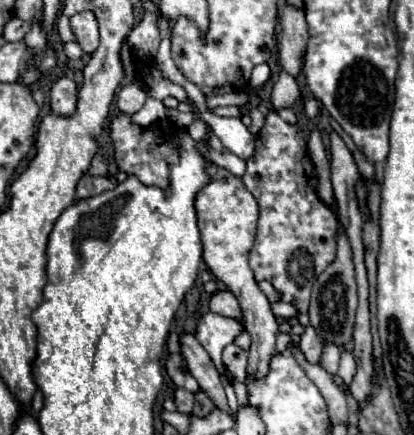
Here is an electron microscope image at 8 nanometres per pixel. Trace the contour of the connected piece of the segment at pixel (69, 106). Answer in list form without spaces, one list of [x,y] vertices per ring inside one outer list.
[[[67,76],[57,78],[53,82],[53,86],[51,86],[49,100],[51,100],[53,112],[65,114],[65,116],[73,114],[75,104],[77,104],[77,84],[71,78],[67,78]]]

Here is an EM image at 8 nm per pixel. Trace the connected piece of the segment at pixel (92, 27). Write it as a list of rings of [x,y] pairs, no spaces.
[[[75,14],[69,18],[75,42],[83,48],[83,54],[89,56],[99,46],[99,32],[93,14]]]

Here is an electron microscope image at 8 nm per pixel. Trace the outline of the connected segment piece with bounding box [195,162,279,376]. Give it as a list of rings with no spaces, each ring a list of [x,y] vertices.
[[[207,162],[207,176],[211,176],[211,184],[207,184],[207,188],[201,188],[199,196],[195,196],[199,232],[203,240],[203,260],[241,304],[243,322],[247,332],[251,334],[247,372],[255,376],[265,376],[269,368],[269,358],[275,354],[275,338],[279,334],[279,324],[275,322],[269,300],[257,286],[255,274],[249,266],[249,252],[251,244],[255,242],[255,224],[259,220],[259,206],[255,204],[255,196],[247,192],[239,176],[233,176],[231,172],[213,162]]]

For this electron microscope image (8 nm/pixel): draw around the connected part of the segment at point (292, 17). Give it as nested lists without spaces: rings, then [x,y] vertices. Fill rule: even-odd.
[[[285,6],[281,14],[281,40],[279,40],[279,64],[291,76],[299,76],[305,64],[307,52],[307,22],[301,8]]]

